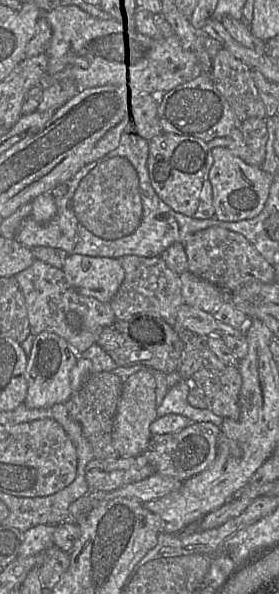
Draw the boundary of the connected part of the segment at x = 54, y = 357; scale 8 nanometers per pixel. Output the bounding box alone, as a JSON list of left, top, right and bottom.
[25,331,79,408]

